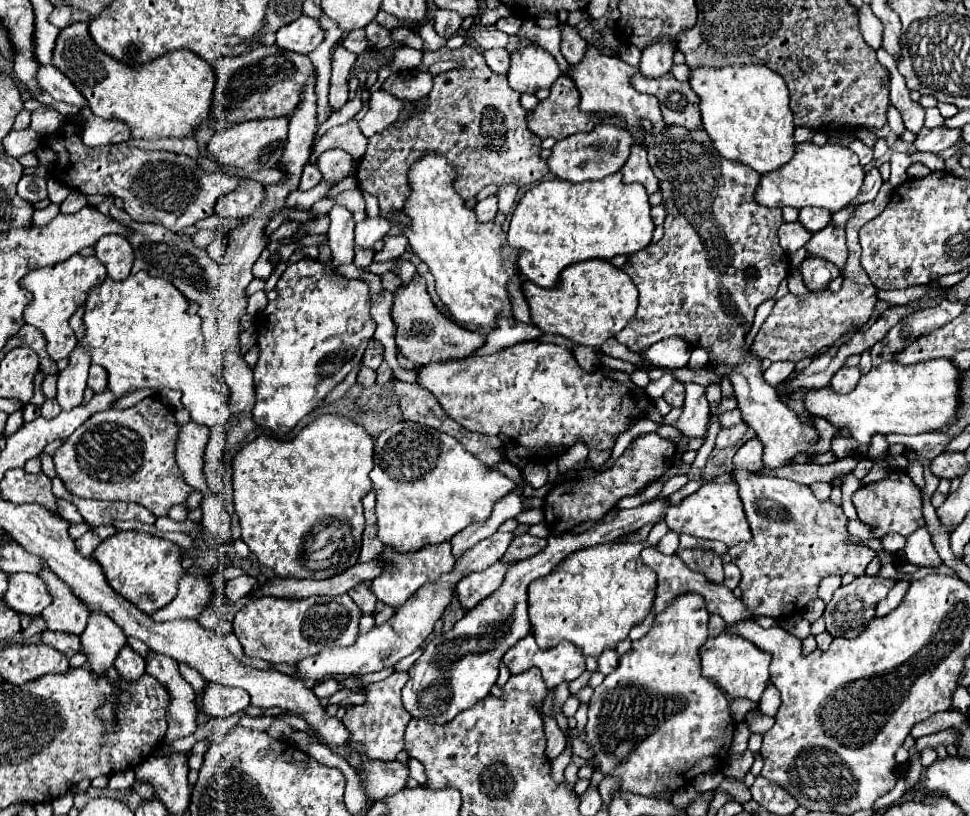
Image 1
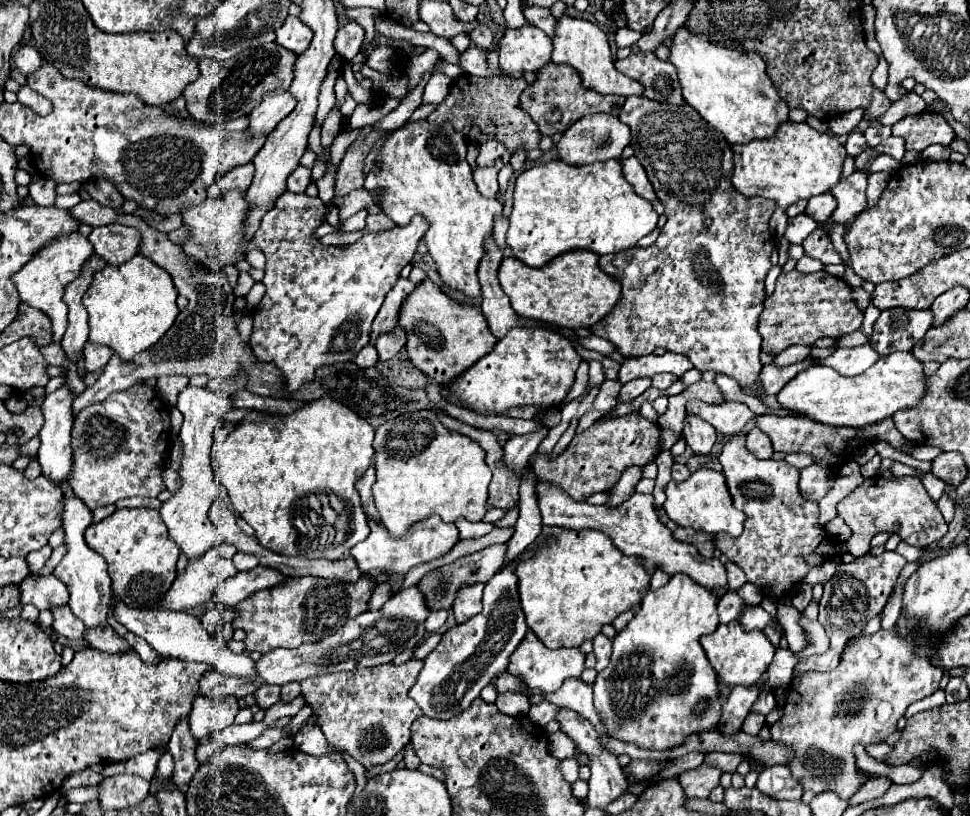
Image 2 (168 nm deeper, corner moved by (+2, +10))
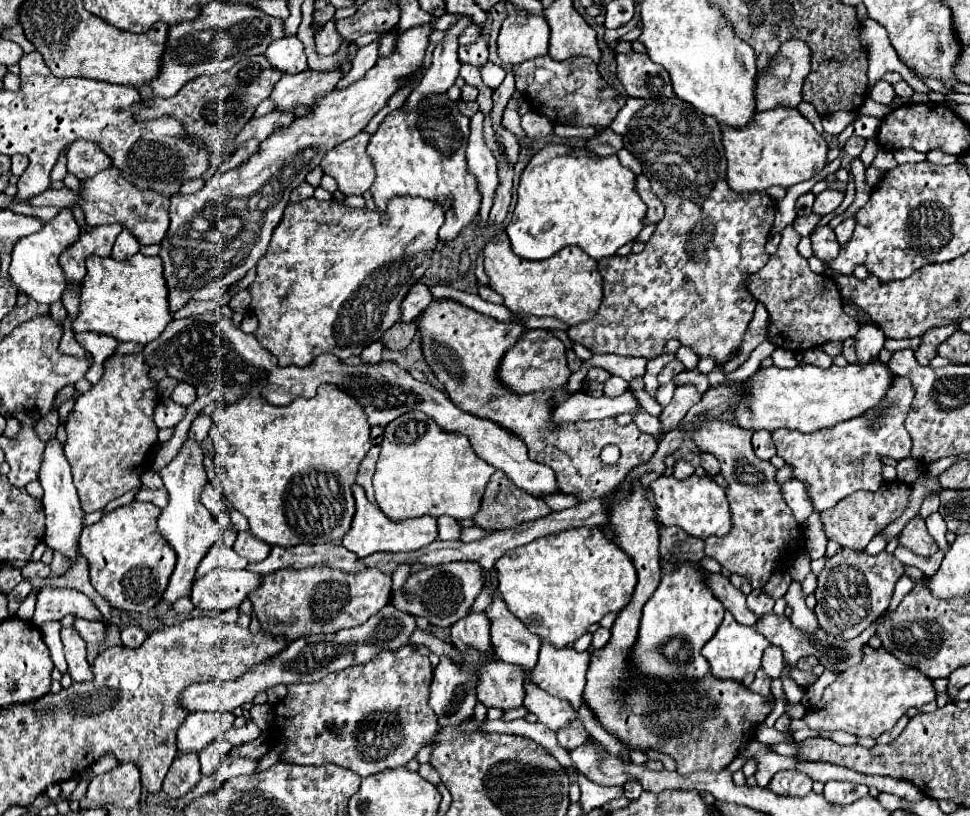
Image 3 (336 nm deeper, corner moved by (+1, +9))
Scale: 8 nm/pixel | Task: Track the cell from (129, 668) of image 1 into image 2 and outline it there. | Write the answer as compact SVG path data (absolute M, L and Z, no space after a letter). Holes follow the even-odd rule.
M110 625L104 627L92 627L84 631L84 641L104 653L124 653L130 649L124 637L120 637Z

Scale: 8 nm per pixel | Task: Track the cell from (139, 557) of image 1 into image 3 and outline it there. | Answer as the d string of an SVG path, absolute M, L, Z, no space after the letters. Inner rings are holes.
M131 502L109 514L97 524L85 526L79 548L89 562L89 578L93 588L113 606L129 612L149 612L161 602L169 576L173 574L175 556L169 544L157 532L157 516L161 508L149 502Z

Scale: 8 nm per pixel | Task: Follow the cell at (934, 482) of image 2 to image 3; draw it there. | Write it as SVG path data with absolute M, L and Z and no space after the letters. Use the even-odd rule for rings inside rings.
M939 513L931 514L925 522L929 534L931 534L933 539L937 542L939 549L943 550L946 554L950 546L946 540L947 526L942 516Z

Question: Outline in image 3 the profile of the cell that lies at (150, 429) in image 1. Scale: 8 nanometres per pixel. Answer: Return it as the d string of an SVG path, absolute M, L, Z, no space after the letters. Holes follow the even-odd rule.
M141 354L109 358L103 378L89 392L79 396L73 410L69 412L65 456L73 468L73 482L79 492L81 508L85 512L101 510L109 500L115 500L129 490L141 488L141 474L149 470L149 458L157 446L159 434L159 428L153 422L153 414L161 400L157 392L157 382L153 382L147 372L149 366L143 364Z

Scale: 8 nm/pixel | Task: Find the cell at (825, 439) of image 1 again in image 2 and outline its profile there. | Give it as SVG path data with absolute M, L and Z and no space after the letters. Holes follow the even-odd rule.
M790 453L790 455L786 455L786 461L790 465L796 465L798 469L804 469L804 467L812 465L812 455L806 455L806 453Z

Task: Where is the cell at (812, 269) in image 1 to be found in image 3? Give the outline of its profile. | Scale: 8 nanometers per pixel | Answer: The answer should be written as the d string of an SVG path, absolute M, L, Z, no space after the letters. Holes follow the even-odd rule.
M817 226L811 234L811 248L813 248L813 254L821 262L831 264L839 254L839 244L837 244L835 232L829 226Z

